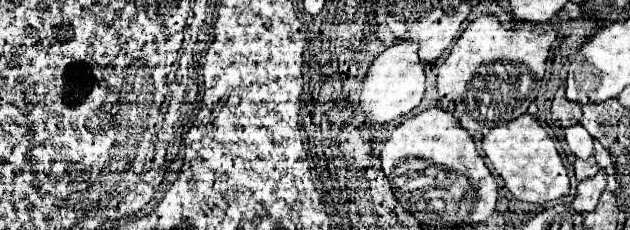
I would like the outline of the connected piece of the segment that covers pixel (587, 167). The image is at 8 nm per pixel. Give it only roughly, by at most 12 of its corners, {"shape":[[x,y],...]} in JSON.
{"shape":[[594,158],[576,160],[576,178],[594,176],[600,168]]}

